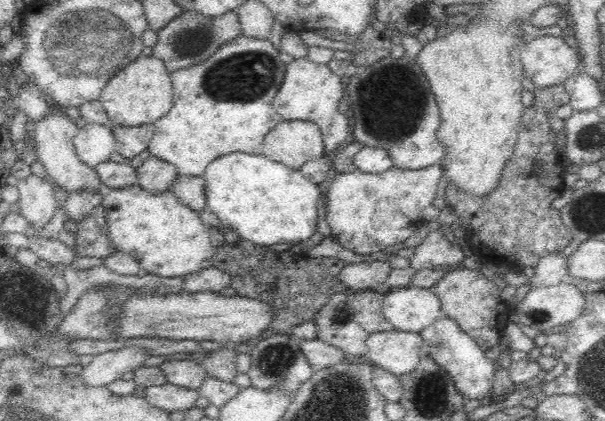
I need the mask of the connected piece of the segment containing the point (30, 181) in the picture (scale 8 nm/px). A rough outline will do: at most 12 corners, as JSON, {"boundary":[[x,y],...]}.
{"boundary":[[31,173],[16,183],[17,208],[41,235],[57,208],[49,181]]}

